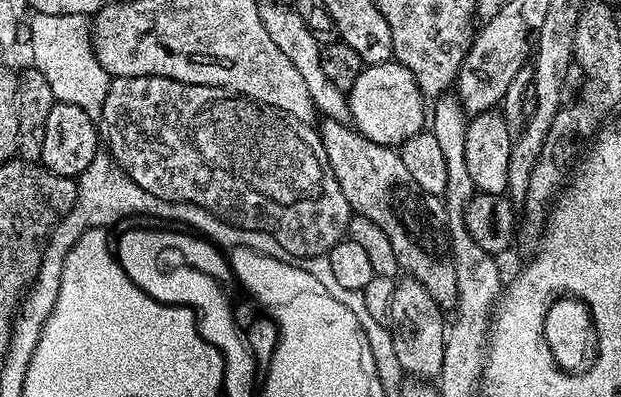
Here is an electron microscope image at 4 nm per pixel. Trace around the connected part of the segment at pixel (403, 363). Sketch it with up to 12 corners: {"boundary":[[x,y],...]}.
{"boundary":[[418,280],[394,283],[387,321],[402,373],[432,381],[447,320]]}

